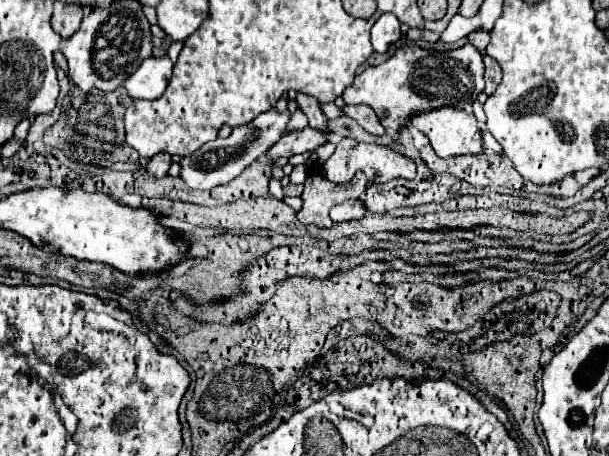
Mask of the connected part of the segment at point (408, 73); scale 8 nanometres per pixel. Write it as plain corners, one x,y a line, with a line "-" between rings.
407,44
401,46
383,64
369,66
361,74
357,74
355,86
349,86
343,92
343,100
347,104
369,104
379,116
381,124
389,132
397,132
415,112
441,106
465,108
473,100
477,100
479,92
485,88
483,72
483,56
473,44
465,44
449,52
423,50
417,44

